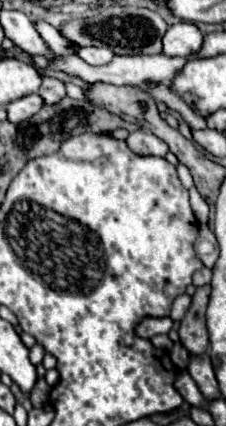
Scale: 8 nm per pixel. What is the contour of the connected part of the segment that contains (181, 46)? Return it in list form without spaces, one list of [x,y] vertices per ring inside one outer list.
[[[178,22],[176,26],[170,26],[164,38],[164,54],[168,56],[190,56],[196,54],[202,48],[204,34],[196,24],[190,22]]]

